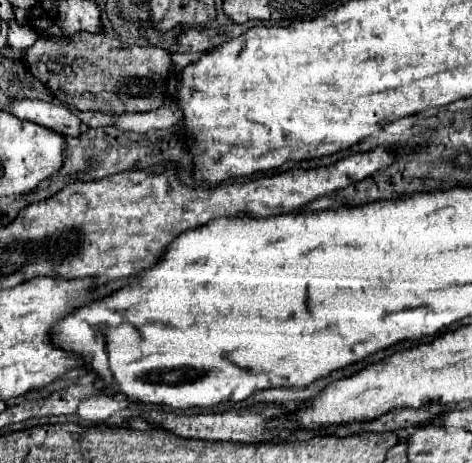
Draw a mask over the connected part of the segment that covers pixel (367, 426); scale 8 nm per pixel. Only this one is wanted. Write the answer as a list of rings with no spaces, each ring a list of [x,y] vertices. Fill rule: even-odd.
[[[429,404],[427,408],[397,408],[391,410],[387,414],[383,414],[377,420],[371,422],[353,422],[353,424],[345,424],[349,428],[353,428],[355,432],[361,430],[373,430],[373,432],[385,432],[385,430],[411,430],[413,426],[429,420],[431,416],[439,414],[443,410],[443,406],[439,404]]]

